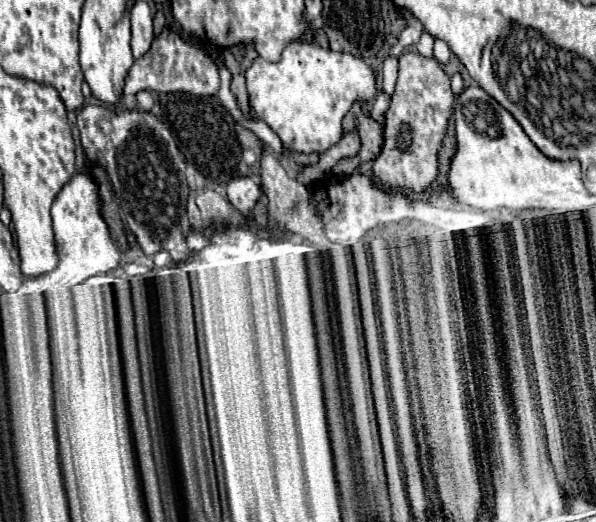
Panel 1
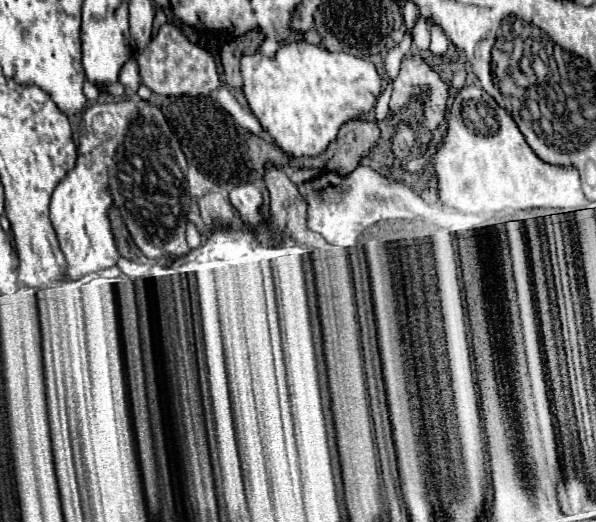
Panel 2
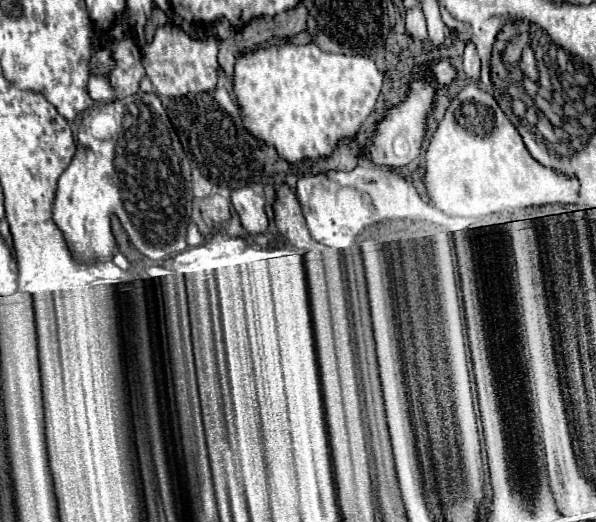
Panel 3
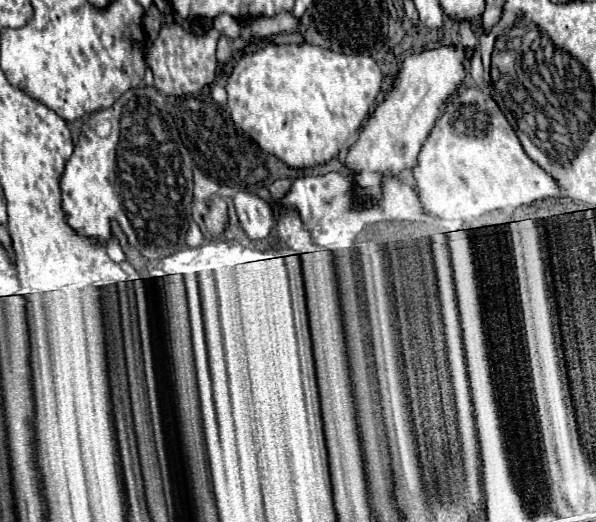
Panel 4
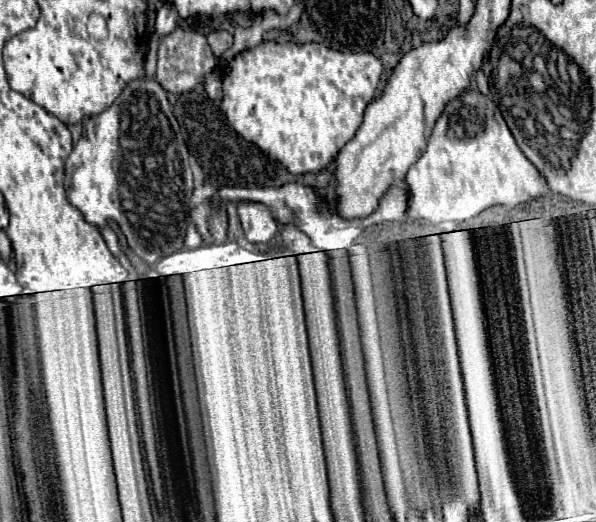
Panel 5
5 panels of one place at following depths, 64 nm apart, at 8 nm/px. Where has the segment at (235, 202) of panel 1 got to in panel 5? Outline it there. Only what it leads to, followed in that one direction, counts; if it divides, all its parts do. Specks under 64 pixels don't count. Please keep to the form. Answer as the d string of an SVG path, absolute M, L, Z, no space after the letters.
M240 200L236 202L236 208L248 242L270 242L276 236L278 222L274 220L268 206L260 202Z

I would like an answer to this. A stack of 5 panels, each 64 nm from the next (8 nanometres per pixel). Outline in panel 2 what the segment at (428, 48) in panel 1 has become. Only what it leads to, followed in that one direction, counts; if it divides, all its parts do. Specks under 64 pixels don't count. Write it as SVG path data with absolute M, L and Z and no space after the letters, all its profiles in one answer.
M418 18L418 22L416 22L412 42L416 44L416 48L420 52L426 52L430 48L430 30L428 30L428 24L422 18Z

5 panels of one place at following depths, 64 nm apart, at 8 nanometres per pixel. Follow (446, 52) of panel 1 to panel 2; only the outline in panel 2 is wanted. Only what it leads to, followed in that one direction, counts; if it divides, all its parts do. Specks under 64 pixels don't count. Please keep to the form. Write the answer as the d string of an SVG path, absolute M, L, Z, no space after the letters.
M430 26L430 34L432 34L432 44L430 44L430 52L438 58L444 58L448 52L448 40L444 36L444 32L440 32L440 28Z

